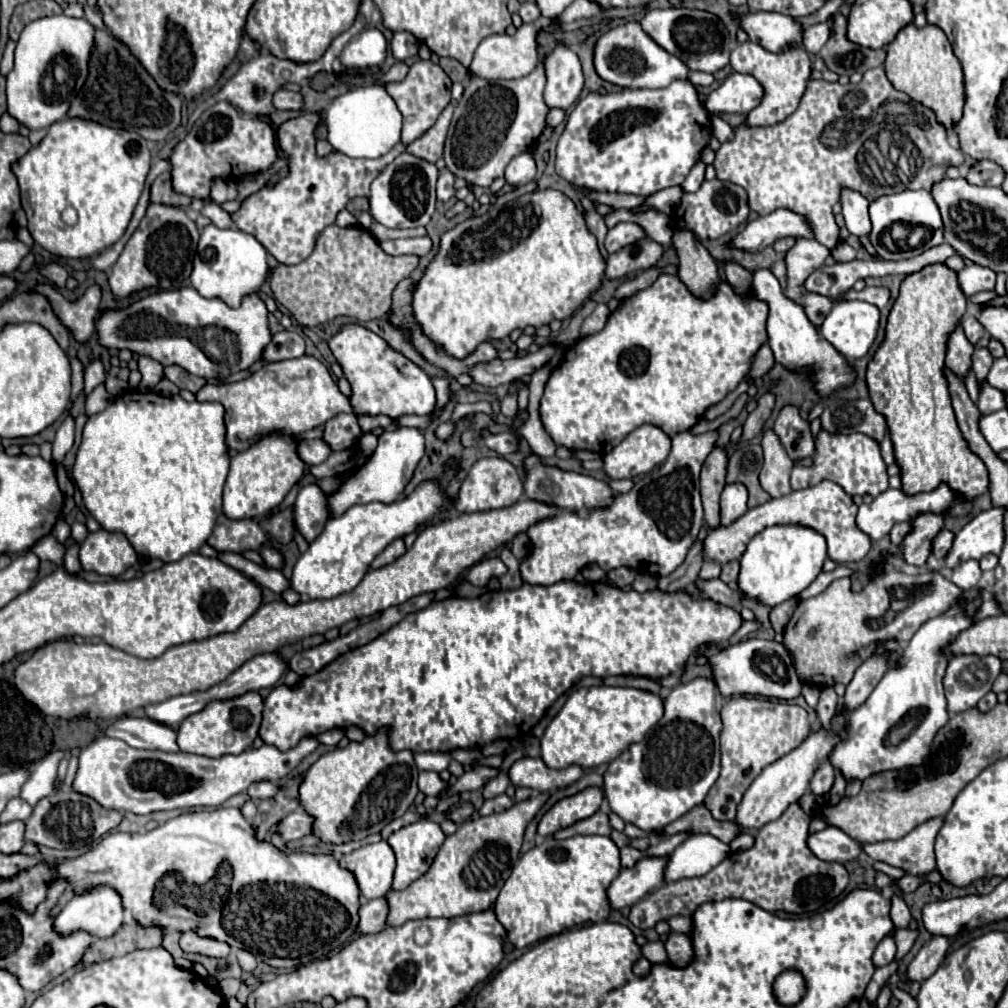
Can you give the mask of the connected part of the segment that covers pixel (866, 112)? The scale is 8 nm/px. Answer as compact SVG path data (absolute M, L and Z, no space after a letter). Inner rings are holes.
M885 66L867 70L859 84L839 84L827 80L811 80L797 112L793 112L785 122L767 128L749 128L745 124L735 128L735 138L721 144L715 152L715 170L719 180L743 186L749 194L749 206L759 216L787 208L799 216L805 216L819 244L829 250L839 242L840 228L835 222L833 204L839 200L839 188L849 186L861 192L867 200L875 200L883 194L893 194L901 190L929 190L933 182L945 178L947 166L965 164L965 156L955 148L951 134L933 118L933 112L919 102L911 100L907 94L893 88L885 74ZM911 144L911 178L893 178L899 170L901 146Z

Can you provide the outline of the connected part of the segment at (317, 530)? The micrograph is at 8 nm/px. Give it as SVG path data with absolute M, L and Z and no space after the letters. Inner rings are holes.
M303 486L299 488L299 494L293 504L293 516L299 532L307 542L313 542L325 528L327 524L327 504L325 504L325 494L321 492L319 486Z

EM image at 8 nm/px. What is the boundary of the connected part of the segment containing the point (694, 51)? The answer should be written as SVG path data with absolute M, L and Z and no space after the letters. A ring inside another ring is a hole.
M665 8L665 10L647 10L641 22L643 30L669 54L685 62L685 66L699 66L703 72L717 72L729 64L731 54L731 36L727 26L707 10L691 8Z

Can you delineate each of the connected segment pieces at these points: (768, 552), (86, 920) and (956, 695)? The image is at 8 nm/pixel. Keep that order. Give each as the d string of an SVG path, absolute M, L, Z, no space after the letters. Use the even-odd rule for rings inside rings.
M769 526L751 538L739 564L737 586L741 594L765 606L777 606L799 596L823 570L827 544L821 534L805 526Z
M91 886L83 894L75 894L61 914L55 918L59 934L69 934L73 930L87 930L101 938L113 936L123 924L125 908L121 894L107 886Z
M957 656L949 660L943 686L947 712L959 714L973 708L993 686L1001 674L1001 660L993 656Z

